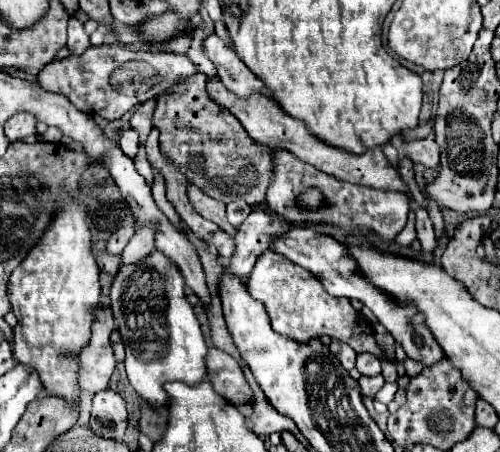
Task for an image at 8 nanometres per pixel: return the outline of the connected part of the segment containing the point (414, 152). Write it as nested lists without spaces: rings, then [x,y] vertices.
[[[425,138],[425,140],[417,140],[417,142],[407,142],[405,144],[405,154],[417,162],[423,164],[427,168],[435,168],[439,164],[439,146],[433,138]]]

